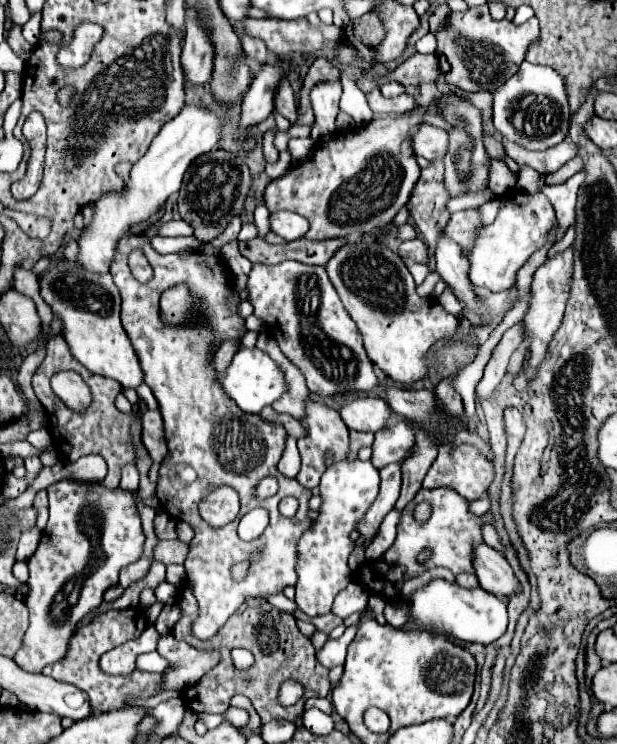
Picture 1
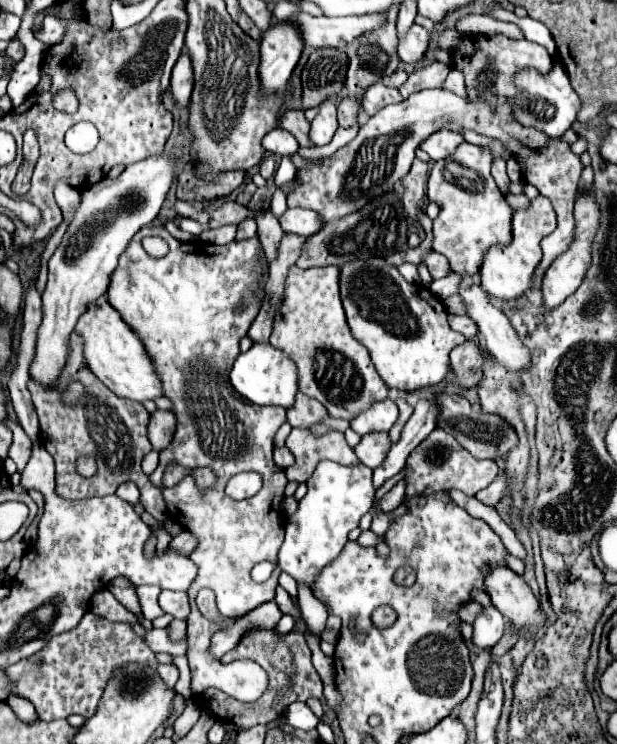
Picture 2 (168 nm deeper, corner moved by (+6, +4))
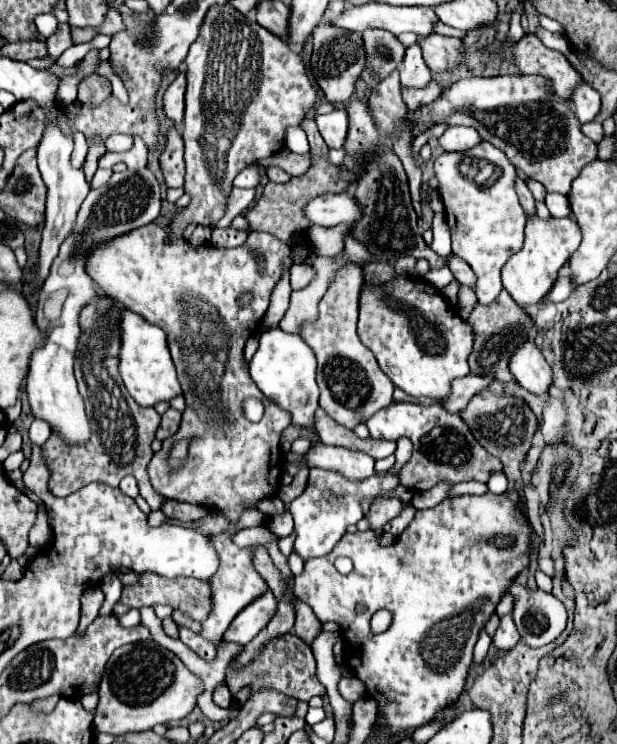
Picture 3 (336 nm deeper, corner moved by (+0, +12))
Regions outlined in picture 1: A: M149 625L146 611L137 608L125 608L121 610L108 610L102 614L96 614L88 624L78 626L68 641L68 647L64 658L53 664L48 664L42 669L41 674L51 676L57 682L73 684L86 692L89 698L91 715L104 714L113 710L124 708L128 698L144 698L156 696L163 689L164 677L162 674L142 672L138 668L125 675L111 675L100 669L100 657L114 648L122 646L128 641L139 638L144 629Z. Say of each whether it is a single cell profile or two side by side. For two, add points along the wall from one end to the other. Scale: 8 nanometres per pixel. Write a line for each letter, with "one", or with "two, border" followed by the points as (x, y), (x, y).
A: one

